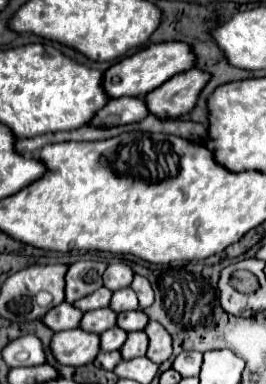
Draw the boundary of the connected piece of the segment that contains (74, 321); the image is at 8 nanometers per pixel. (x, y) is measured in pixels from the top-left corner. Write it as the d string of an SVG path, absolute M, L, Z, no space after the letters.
M62 302L62 304L54 306L52 310L48 310L48 314L42 318L42 322L48 328L52 328L54 332L62 332L62 330L78 328L82 316L84 316L84 312L82 310L76 310L74 304Z

